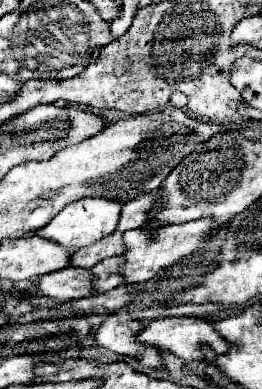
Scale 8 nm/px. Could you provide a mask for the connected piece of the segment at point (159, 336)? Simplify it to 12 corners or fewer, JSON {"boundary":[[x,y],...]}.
{"boundary":[[205,318],[151,320],[137,340],[185,360],[229,346]]}

